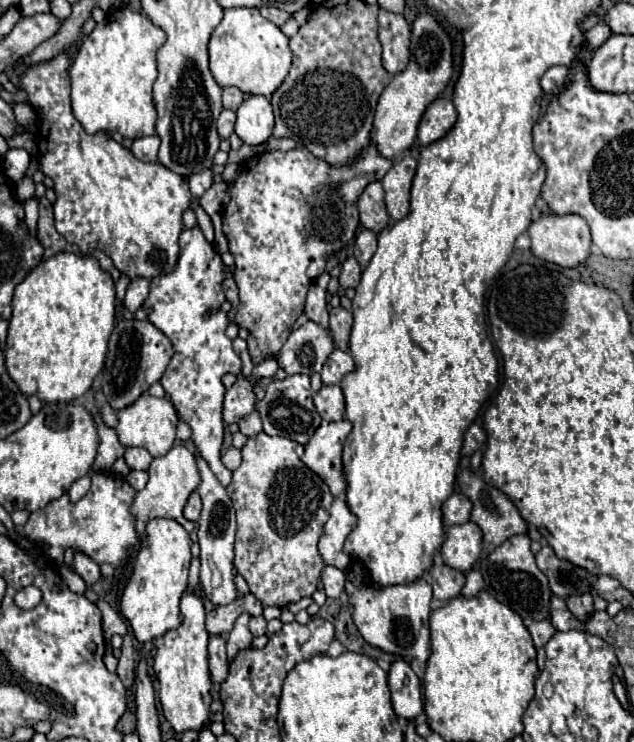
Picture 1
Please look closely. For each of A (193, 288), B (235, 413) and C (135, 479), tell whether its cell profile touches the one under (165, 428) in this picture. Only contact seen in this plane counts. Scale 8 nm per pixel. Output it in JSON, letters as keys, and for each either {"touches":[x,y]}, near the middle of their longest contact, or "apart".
{"A":{"touches":[174,408]},"B":"apart","C":"apart"}

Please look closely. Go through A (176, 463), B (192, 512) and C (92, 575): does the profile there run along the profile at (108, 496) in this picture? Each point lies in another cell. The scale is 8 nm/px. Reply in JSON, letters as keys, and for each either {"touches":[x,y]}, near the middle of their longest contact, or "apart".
{"A":{"touches":[133,518]},"B":"apart","C":{"touches":[88,556]}}

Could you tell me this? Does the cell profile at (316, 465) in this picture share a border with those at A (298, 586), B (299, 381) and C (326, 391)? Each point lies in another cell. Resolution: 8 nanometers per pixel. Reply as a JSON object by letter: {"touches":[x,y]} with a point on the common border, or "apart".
{"A":{"touches":[315,472]},"B":{"touches":[313,434]},"C":{"touches":[333,421]}}

